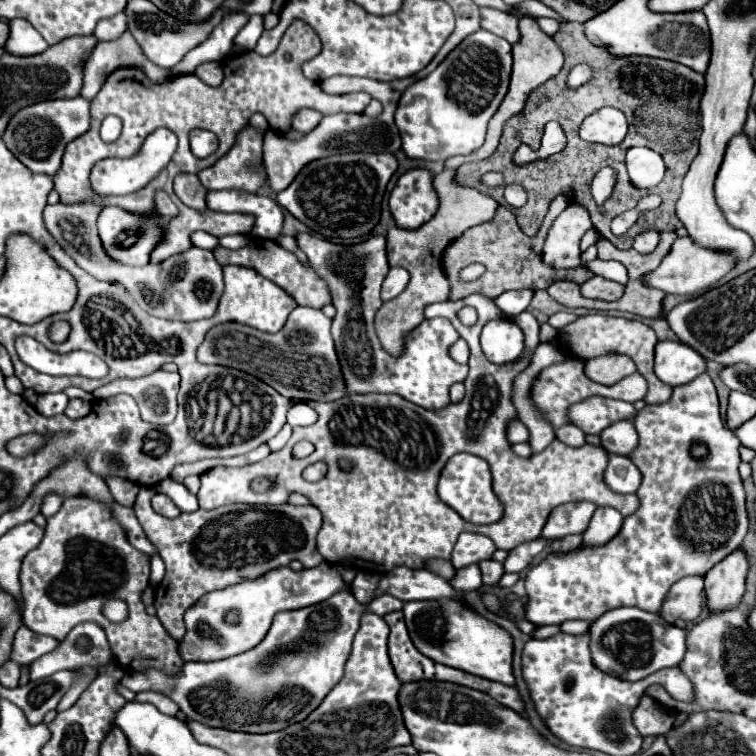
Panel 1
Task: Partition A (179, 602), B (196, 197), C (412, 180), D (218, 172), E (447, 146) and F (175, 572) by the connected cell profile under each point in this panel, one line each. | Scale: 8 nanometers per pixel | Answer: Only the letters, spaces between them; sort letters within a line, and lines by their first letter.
A F
B
C
D
E

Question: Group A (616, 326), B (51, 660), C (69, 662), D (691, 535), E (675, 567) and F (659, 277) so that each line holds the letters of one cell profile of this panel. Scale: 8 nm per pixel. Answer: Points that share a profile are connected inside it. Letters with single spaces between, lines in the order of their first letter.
A
B C
D E
F

